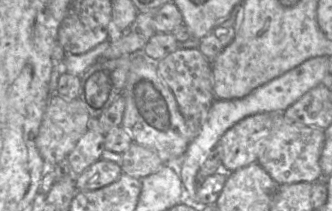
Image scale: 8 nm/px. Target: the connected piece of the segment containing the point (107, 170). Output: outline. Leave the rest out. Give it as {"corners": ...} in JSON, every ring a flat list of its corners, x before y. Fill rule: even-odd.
{"corners":[[100,159,75,176,75,186,78,191,100,189,115,182,121,174,121,166,117,163]]}

